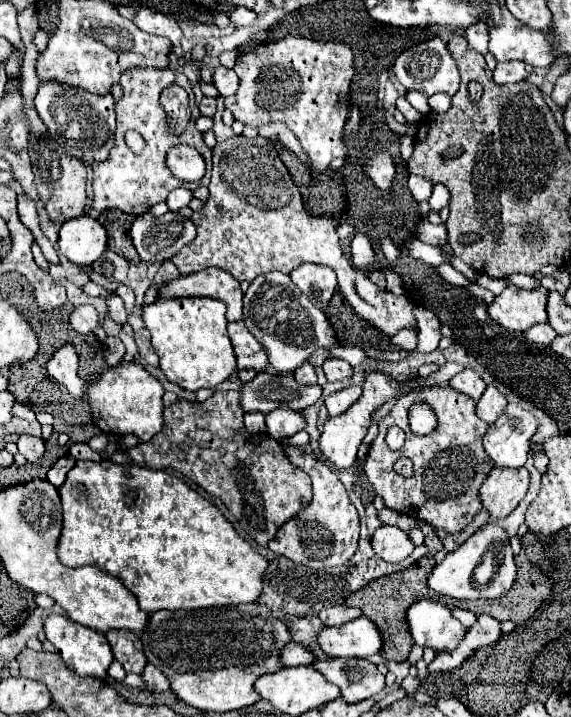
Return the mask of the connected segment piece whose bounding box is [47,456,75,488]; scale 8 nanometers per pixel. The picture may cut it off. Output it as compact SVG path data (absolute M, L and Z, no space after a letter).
M63 456L63 458L49 470L47 480L49 480L55 488L59 488L59 486L65 482L65 476L67 476L67 472L73 468L73 464L75 464L75 460L73 460L71 456Z

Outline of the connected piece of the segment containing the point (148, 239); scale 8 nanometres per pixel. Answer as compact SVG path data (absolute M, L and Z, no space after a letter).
M147 212L137 216L131 226L133 246L145 262L165 262L173 258L193 238L193 222L179 216L177 212L167 212L159 218Z

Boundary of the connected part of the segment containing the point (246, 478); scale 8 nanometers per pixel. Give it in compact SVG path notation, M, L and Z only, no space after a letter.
M239 390L217 392L205 402L177 400L165 408L165 424L149 442L127 450L139 466L177 470L211 496L223 500L241 528L259 544L267 546L277 530L311 502L311 478L291 466L277 440L265 432L249 434L243 424Z

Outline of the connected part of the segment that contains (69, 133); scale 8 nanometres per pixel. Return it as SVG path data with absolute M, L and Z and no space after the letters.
M57 80L41 84L35 96L35 108L49 128L55 134L55 140L71 156L83 162L103 162L109 156L109 150L115 144L115 100L111 94L99 96L83 88L67 88Z

